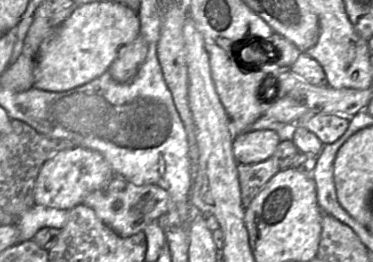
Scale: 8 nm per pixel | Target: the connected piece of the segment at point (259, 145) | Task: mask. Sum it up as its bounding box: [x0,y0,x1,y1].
[232,130,281,164]

